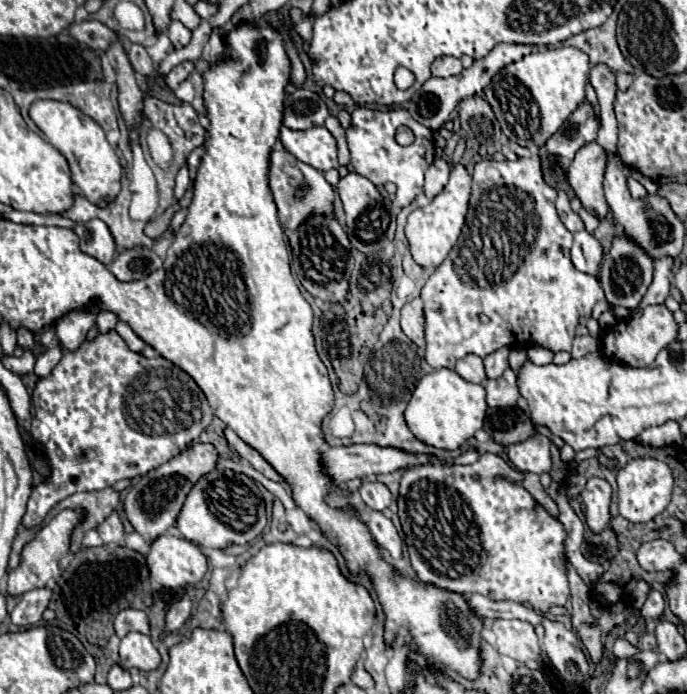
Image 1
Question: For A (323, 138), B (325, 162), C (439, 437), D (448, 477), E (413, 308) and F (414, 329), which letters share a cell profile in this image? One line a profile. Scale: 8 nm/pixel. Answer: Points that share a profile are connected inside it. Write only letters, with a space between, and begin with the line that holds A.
A B
C
D
E F

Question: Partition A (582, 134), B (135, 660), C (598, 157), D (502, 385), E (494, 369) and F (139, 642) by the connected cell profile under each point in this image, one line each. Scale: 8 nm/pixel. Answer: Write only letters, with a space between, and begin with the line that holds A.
A
B F
C
D
E

